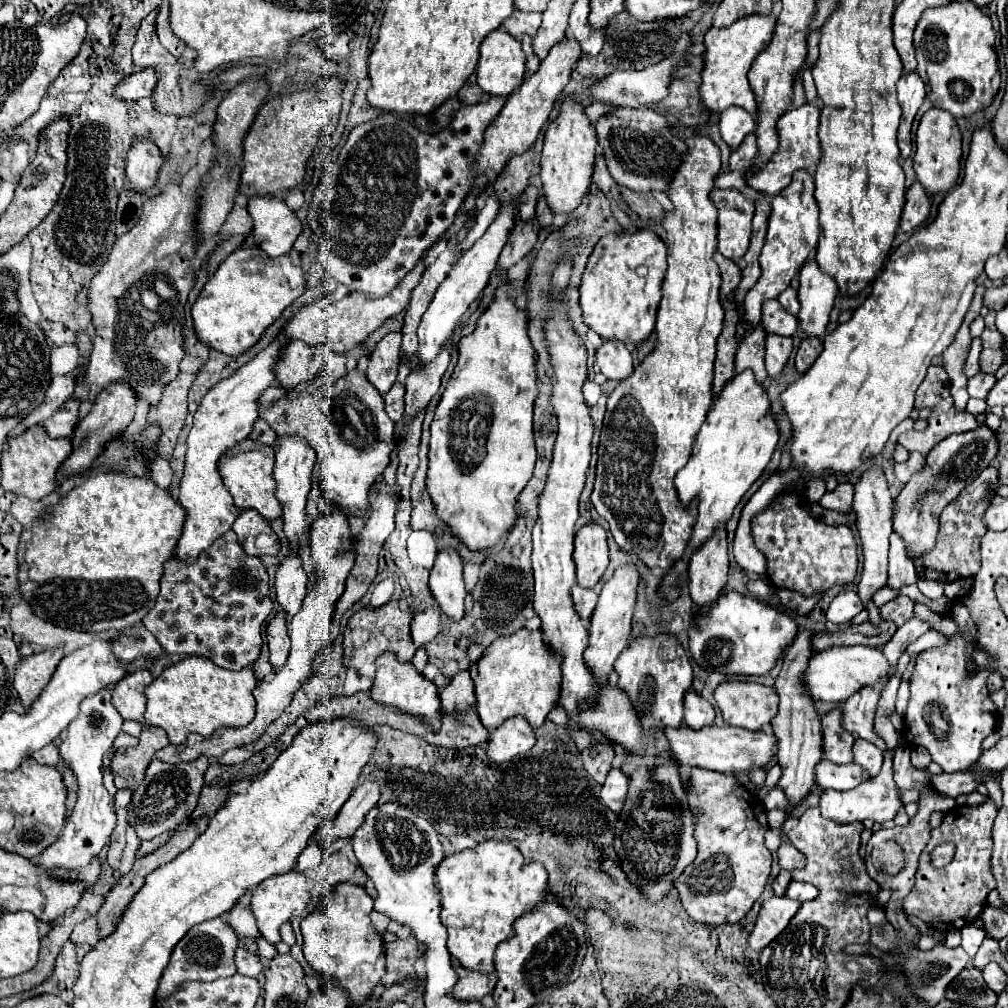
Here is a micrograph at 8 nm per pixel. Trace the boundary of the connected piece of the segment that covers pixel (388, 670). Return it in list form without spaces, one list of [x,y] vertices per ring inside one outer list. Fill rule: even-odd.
[[[381,653],[377,657],[377,673],[375,673],[375,681],[371,687],[371,697],[379,703],[387,703],[391,707],[397,707],[401,711],[407,711],[411,715],[417,717],[425,717],[429,719],[431,725],[439,727],[439,713],[441,713],[441,703],[439,703],[439,695],[437,695],[437,687],[427,681],[415,667],[411,661],[399,661],[395,653]]]

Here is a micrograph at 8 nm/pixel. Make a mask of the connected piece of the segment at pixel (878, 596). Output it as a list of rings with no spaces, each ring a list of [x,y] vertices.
[[[887,584],[882,587],[873,597],[873,602],[877,607],[883,606],[886,602],[894,599],[897,596],[897,592],[893,591]]]

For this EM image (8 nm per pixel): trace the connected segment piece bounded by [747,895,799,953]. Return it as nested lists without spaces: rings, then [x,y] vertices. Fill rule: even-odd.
[[[769,897],[763,901],[761,911],[755,919],[755,927],[747,937],[747,943],[753,951],[763,951],[789,923],[789,919],[797,913],[799,901],[791,901],[787,897]]]

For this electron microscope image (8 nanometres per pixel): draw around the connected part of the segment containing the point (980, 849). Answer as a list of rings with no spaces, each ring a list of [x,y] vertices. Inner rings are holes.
[[[987,799],[981,805],[957,805],[945,813],[943,823],[933,829],[931,841],[925,847],[919,869],[915,877],[915,887],[903,899],[903,911],[925,921],[929,927],[939,931],[939,925],[947,929],[963,929],[971,925],[987,905],[987,895],[995,889],[995,879],[991,873],[991,849],[993,849],[993,821],[997,817],[997,805],[993,799]],[[941,843],[955,845],[955,857],[945,869],[935,869],[931,865],[931,851]]]

